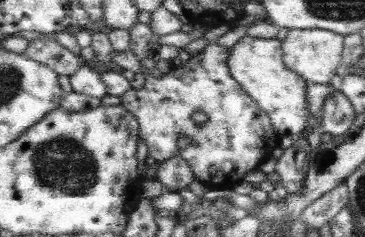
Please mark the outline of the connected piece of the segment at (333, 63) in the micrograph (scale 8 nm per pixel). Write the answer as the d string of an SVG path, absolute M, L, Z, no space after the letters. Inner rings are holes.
M320 28L291 29L285 39L281 40L281 44L283 44L284 64L300 76L305 77L308 82L319 85L331 83L331 79L343 69L344 36L341 34Z

